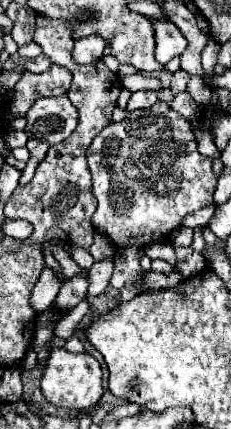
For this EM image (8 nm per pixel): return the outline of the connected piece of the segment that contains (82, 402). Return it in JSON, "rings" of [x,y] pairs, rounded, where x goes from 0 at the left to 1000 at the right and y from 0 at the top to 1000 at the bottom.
{"rings":[[[273,809],[221,814],[221,828],[195,846],[186,879],[177,879],[177,911],[195,930],[247,949],[273,953],[325,953],[325,958],[368,958],[394,953],[429,939],[446,921],[446,897],[437,897],[437,851],[429,841],[385,828],[385,823],[299,823]]]}

